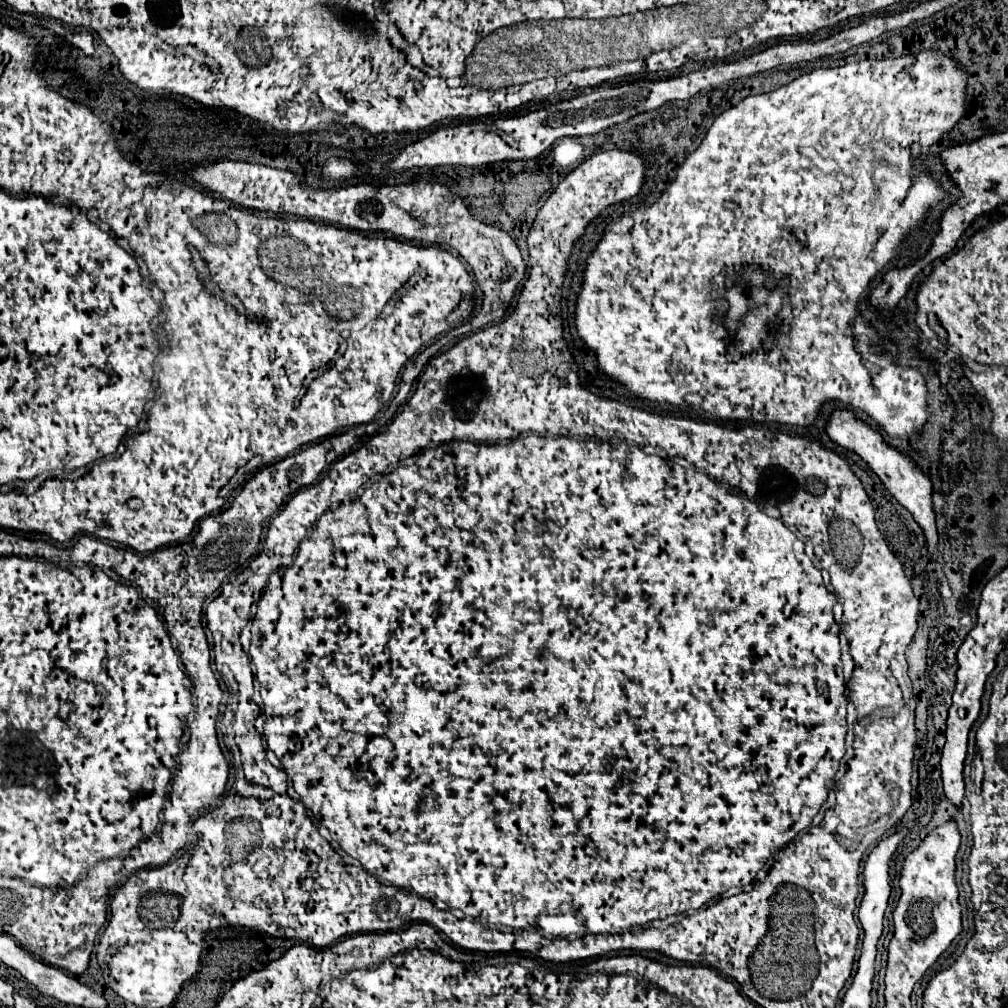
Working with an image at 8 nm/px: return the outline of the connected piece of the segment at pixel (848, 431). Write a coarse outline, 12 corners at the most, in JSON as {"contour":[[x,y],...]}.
{"contour":[[850,410],[828,436],[854,450],[922,526],[936,554],[932,482]]}

